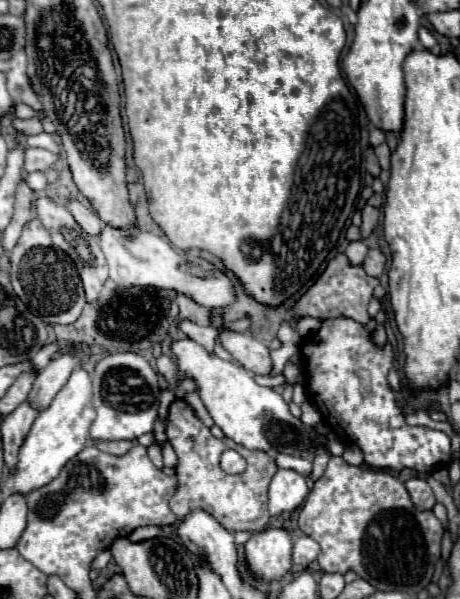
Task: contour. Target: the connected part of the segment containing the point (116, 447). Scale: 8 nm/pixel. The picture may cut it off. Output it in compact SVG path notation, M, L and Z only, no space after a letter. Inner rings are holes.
M92 440L92 444L98 450L108 452L108 454L114 454L114 456L122 456L122 454L126 454L134 446L134 442L130 442L130 440L120 440L120 442L100 442L100 440L96 442L96 440Z

